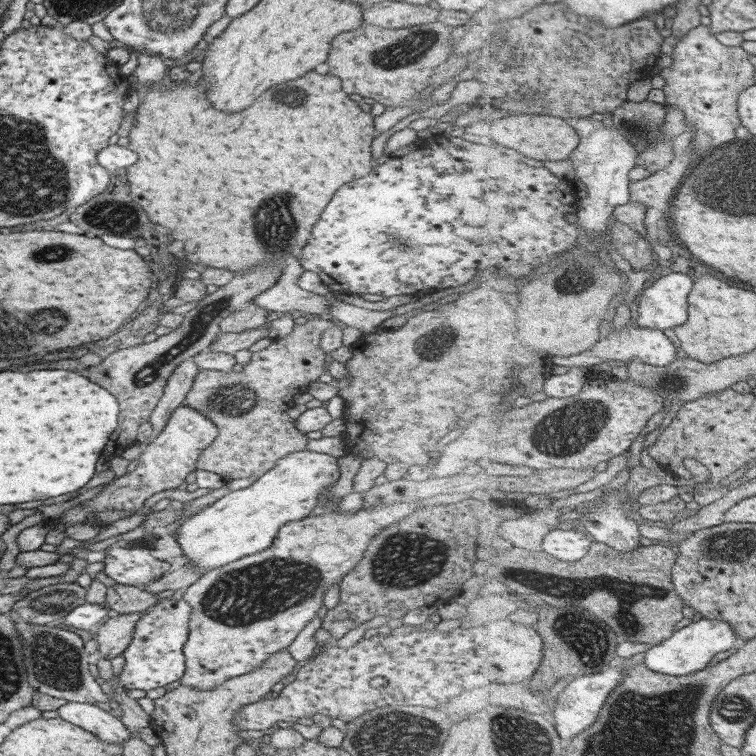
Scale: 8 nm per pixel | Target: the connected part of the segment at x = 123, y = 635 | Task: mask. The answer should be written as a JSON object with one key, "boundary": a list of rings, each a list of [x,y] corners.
{"boundary":[[[144,612],[113,614],[112,618],[108,618],[99,626],[95,641],[97,641],[96,651],[99,652],[100,658],[109,661],[125,650],[133,636],[137,620],[141,616],[145,616]]]}

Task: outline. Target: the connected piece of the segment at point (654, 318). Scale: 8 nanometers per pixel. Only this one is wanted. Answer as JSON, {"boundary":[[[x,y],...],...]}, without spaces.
{"boundary":[[[673,273],[659,277],[640,296],[637,325],[657,330],[674,329],[689,318],[689,294],[695,278]]]}

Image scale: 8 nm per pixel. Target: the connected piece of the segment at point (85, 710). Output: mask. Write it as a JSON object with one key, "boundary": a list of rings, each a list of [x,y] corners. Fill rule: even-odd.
{"boundary":[[[69,702],[59,706],[56,711],[58,717],[61,720],[70,722],[87,732],[90,732],[93,736],[96,736],[101,742],[110,742],[111,744],[123,743],[130,737],[130,732],[126,729],[126,726],[117,717],[110,715],[106,711],[99,709],[89,703]]]}

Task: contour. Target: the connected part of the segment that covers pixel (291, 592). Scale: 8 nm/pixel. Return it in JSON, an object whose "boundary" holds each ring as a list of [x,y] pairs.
{"boundary":[[[397,504],[361,508],[357,512],[323,514],[321,511],[299,521],[289,522],[278,531],[277,537],[267,550],[239,558],[227,566],[215,568],[205,573],[187,588],[183,589],[183,599],[191,607],[188,621],[187,641],[182,648],[184,671],[178,678],[180,685],[194,689],[209,690],[220,685],[227,678],[250,673],[259,668],[270,654],[285,649],[297,634],[316,615],[321,606],[321,595],[335,580],[355,568],[367,549],[369,540],[381,532],[385,526],[397,524],[415,510],[415,504]]]}

